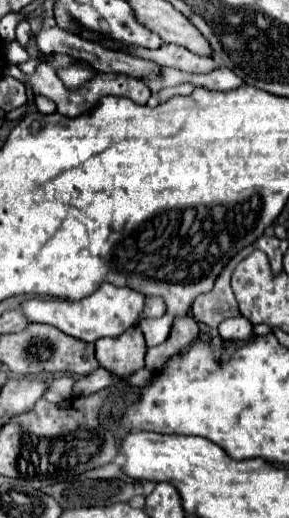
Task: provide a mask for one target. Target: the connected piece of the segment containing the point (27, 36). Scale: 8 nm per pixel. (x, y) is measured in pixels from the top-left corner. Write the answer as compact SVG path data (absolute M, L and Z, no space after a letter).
M22 21L19 23L19 25L16 28L16 41L22 45L25 46L32 38L32 31L30 28L30 25L28 21Z

